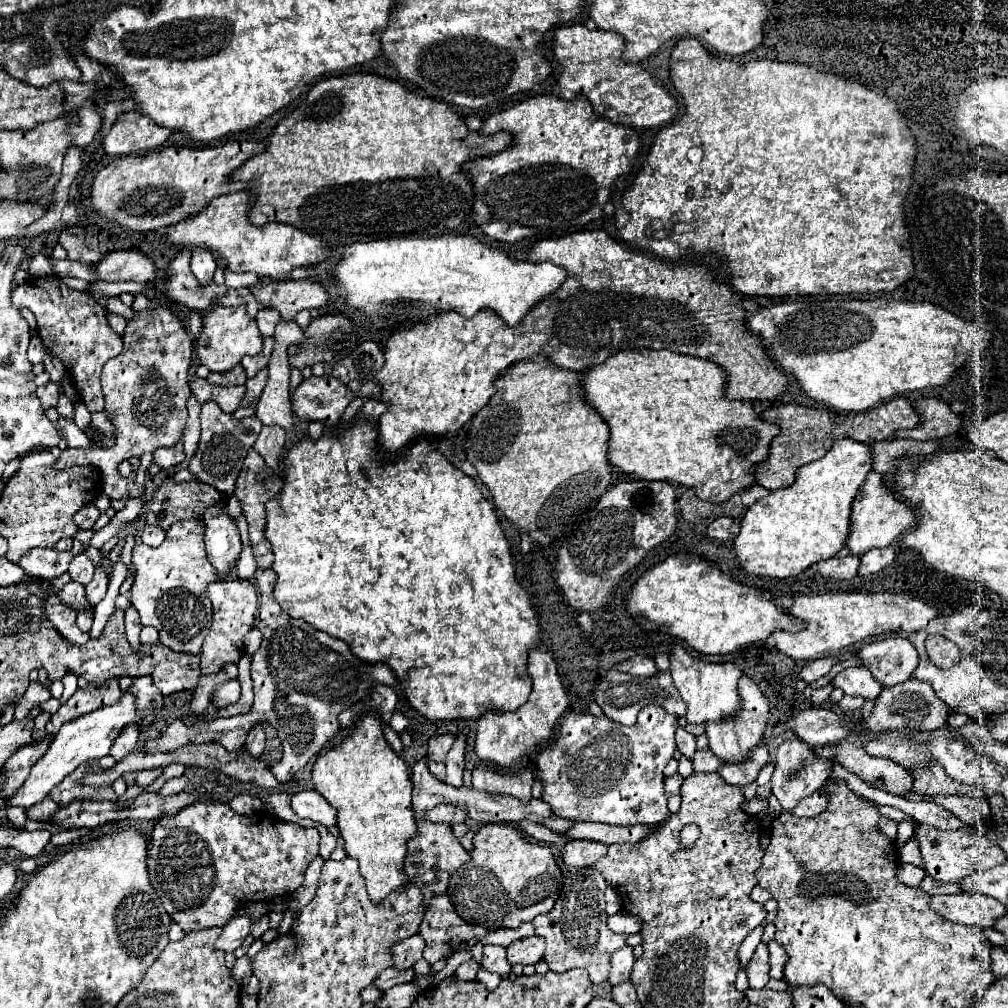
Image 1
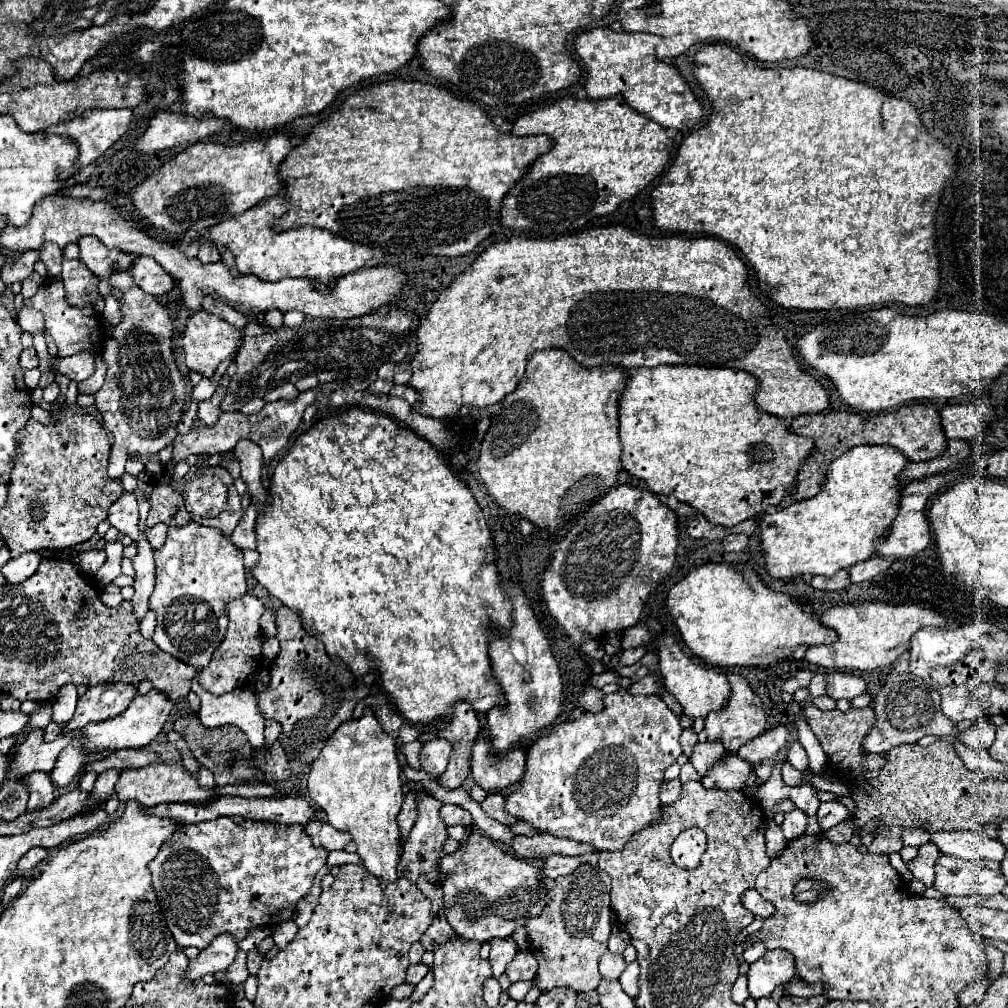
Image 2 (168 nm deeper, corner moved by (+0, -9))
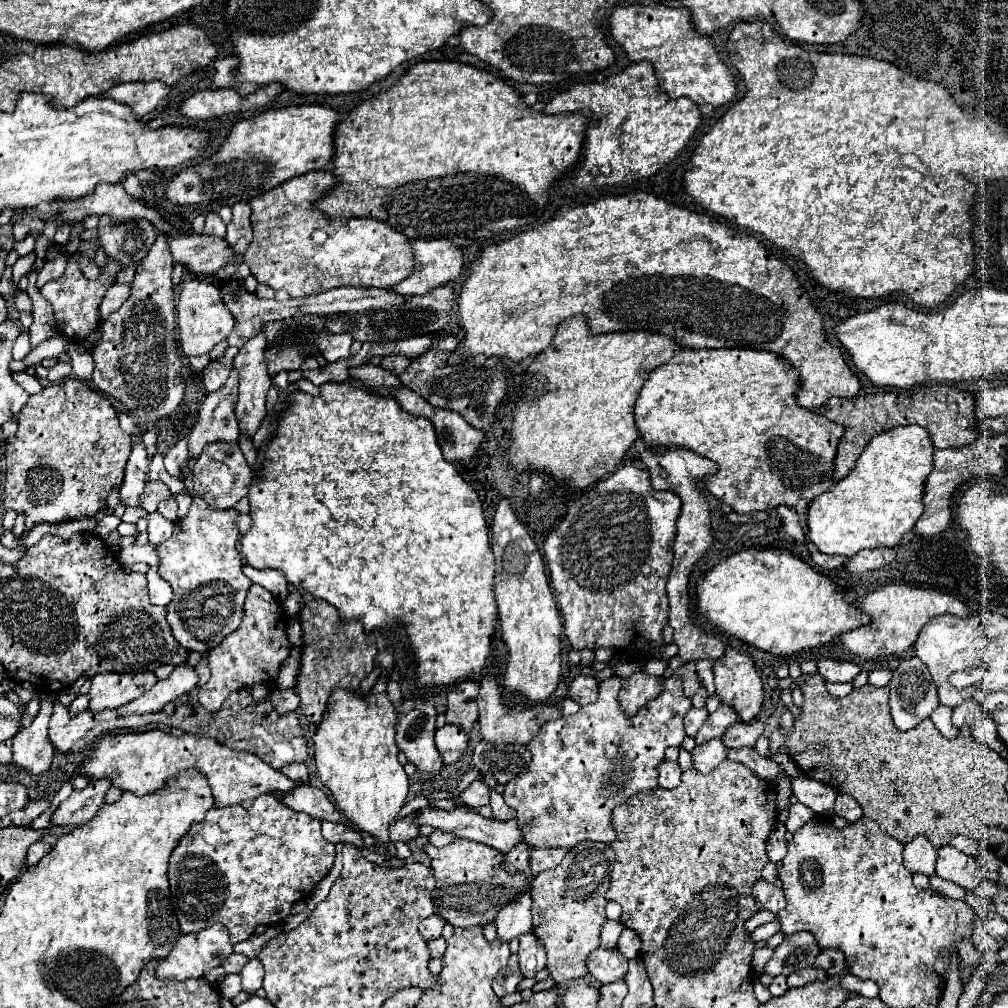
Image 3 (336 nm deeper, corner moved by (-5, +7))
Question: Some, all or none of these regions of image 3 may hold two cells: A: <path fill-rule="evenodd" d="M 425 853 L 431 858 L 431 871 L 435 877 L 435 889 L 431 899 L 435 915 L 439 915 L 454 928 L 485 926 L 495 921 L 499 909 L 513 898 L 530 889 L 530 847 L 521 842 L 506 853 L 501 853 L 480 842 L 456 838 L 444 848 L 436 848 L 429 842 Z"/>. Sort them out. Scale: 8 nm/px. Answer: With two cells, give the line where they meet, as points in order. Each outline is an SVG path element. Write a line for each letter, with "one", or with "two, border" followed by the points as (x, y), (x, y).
A: two, border (503, 853), (501, 865), (509, 872), (521, 872), (529, 883)

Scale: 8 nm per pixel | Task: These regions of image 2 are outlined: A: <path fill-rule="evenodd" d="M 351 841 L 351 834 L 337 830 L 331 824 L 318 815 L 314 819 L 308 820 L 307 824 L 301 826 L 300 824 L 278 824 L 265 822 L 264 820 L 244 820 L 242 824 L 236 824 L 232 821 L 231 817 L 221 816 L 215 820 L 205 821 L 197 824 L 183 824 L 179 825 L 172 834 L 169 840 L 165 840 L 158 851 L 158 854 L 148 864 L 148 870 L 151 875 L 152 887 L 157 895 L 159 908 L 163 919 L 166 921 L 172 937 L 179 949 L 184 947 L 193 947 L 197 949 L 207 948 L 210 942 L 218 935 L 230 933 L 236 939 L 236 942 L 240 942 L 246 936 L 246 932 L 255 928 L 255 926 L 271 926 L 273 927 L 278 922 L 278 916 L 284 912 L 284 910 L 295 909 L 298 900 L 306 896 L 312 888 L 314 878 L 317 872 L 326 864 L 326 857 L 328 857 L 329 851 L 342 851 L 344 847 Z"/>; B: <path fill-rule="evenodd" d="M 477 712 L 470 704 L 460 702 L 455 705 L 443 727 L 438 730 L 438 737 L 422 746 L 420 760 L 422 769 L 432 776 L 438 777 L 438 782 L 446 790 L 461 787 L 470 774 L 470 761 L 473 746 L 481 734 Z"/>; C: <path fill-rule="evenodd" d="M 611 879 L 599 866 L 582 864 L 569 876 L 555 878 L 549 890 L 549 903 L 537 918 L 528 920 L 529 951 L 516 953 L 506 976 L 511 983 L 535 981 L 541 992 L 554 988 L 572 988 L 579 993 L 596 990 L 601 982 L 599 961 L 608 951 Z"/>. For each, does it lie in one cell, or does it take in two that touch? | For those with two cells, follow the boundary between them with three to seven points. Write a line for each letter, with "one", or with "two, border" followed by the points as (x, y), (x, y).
A: two, border (304, 826), (303, 830), (313, 843), (322, 845), (329, 850)
B: two, border (438, 737), (440, 736), (445, 739), (451, 745), (451, 749), (445, 769), (436, 776)
C: two, border (529, 951), (537, 964), (534, 980)

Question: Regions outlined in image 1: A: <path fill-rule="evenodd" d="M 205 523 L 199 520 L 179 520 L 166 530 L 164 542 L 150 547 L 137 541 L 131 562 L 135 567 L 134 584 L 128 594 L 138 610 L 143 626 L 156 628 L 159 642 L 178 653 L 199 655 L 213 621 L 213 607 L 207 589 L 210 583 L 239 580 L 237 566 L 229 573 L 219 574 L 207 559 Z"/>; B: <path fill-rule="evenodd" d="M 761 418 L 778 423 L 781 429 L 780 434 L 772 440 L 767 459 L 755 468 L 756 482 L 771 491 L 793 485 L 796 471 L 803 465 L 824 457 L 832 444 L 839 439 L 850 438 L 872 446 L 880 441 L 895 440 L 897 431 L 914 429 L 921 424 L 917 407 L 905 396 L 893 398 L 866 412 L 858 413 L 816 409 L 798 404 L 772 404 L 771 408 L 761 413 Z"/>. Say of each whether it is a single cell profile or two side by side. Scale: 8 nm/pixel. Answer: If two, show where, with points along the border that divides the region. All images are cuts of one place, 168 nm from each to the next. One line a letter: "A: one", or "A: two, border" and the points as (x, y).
A: one
B: one

